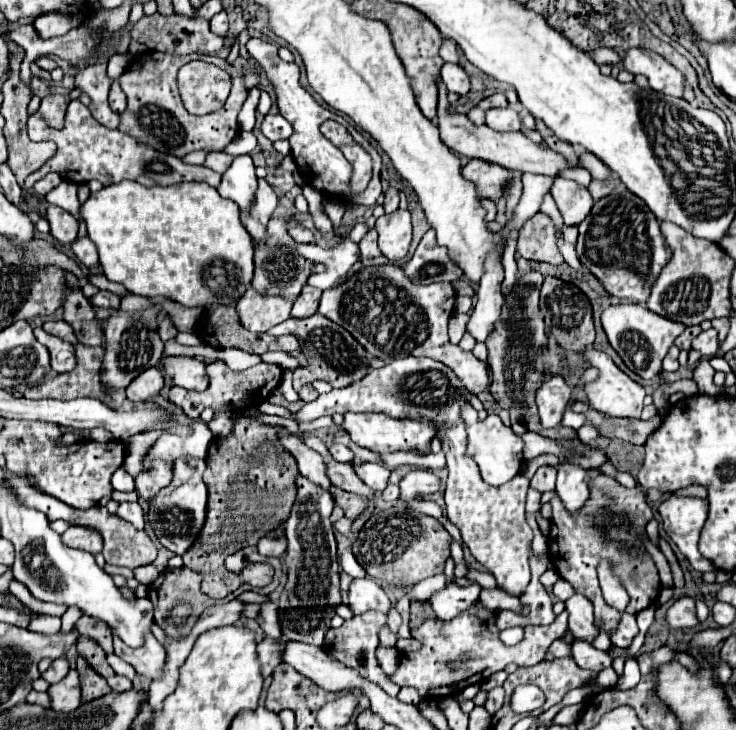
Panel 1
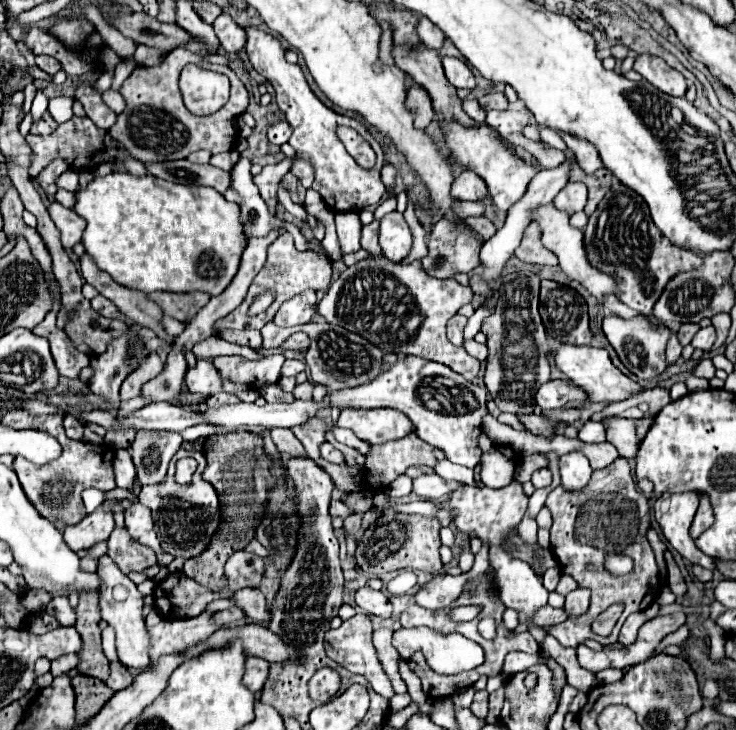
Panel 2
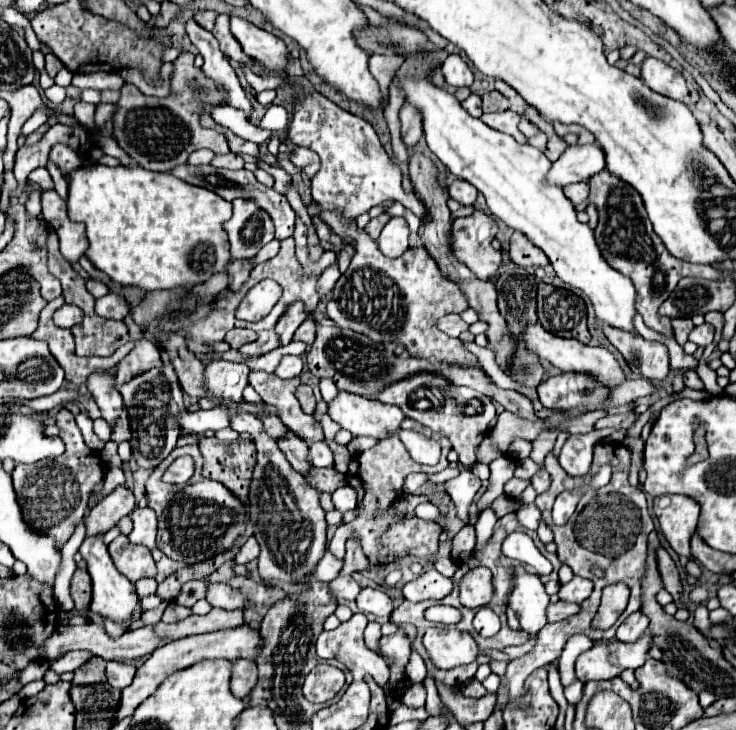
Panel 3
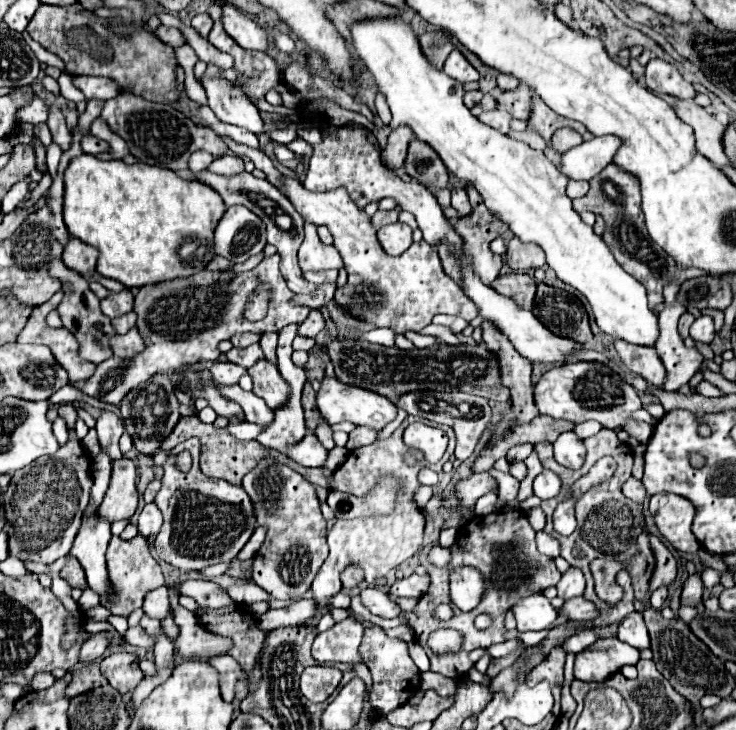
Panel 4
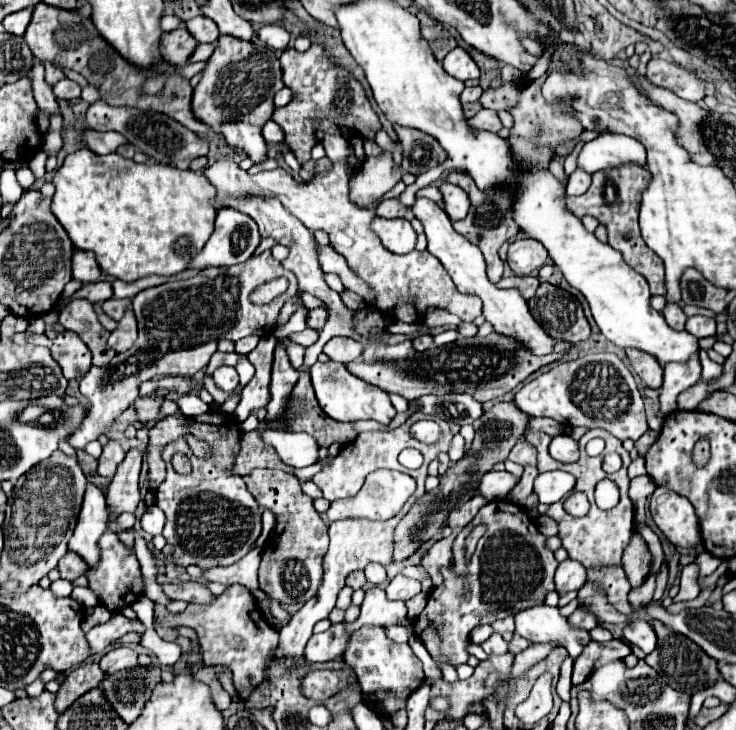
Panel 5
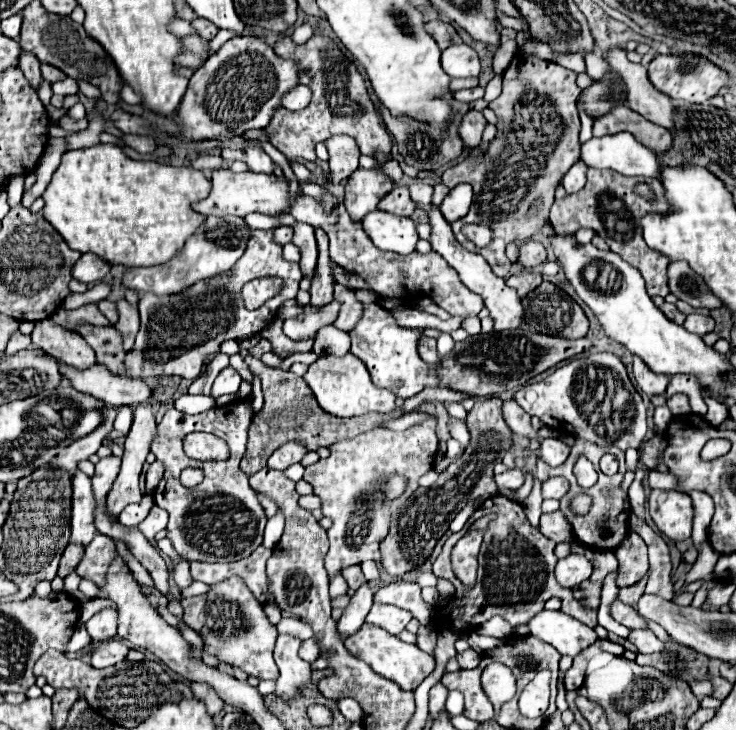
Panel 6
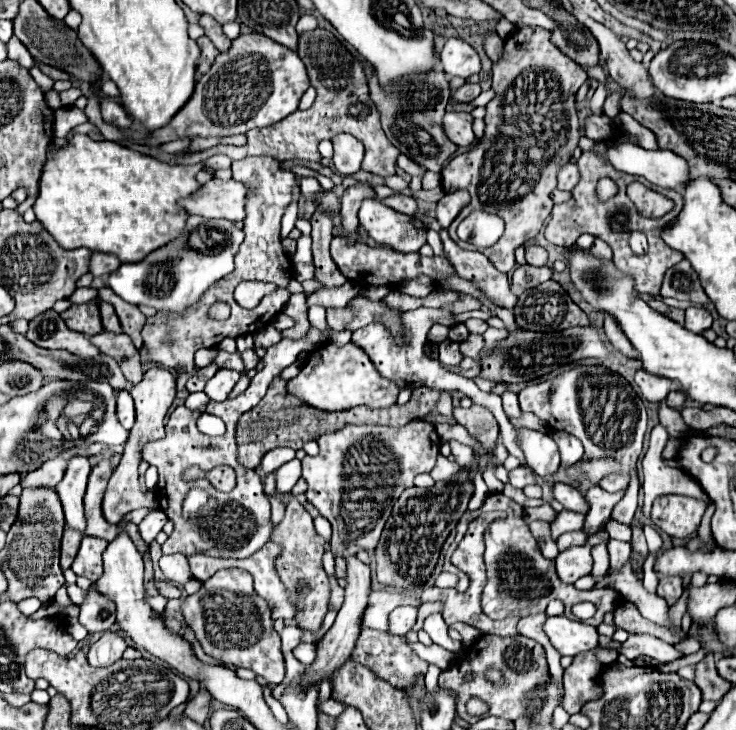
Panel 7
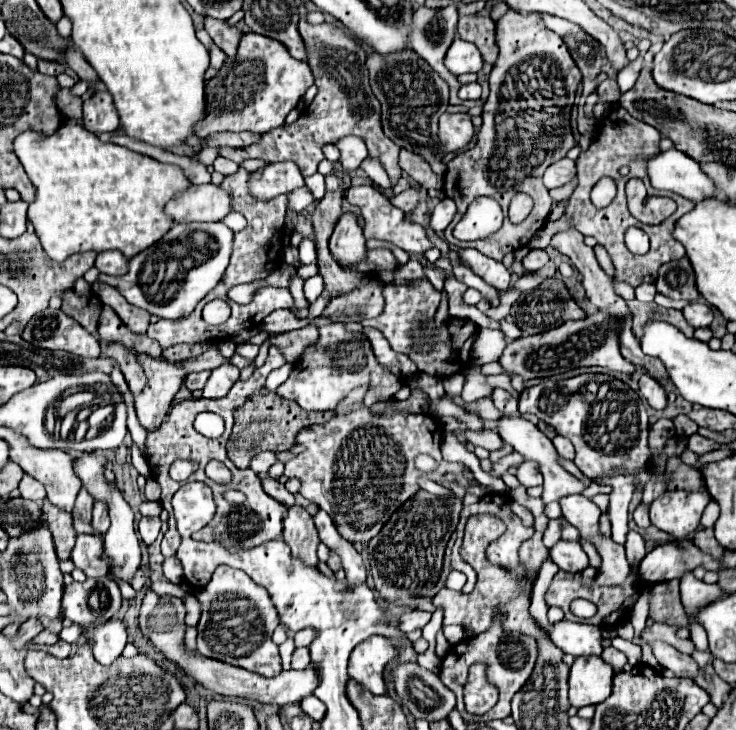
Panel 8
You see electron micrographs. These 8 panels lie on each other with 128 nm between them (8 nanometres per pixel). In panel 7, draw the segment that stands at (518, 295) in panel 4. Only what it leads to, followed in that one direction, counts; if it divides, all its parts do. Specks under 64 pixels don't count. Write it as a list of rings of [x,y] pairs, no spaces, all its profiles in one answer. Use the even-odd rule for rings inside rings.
[[[520,266],[512,272],[512,284],[520,290],[528,290],[528,288],[534,288],[546,280],[552,278],[552,270],[542,266],[542,268],[536,268],[536,266]]]

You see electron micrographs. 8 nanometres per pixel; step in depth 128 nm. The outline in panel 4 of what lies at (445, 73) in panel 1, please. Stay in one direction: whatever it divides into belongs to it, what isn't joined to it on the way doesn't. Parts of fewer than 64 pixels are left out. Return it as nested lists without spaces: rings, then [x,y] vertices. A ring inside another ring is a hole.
[[[452,50],[450,56],[446,58],[444,72],[462,84],[478,80],[478,72],[468,64],[468,60],[458,50]]]

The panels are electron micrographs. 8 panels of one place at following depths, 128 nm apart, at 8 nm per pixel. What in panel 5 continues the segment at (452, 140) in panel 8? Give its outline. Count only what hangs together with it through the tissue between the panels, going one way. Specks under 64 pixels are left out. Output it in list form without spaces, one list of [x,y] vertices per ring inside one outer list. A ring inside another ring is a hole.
[[[486,108],[480,110],[476,116],[472,116],[472,118],[468,120],[468,124],[470,124],[472,128],[476,128],[476,130],[488,130],[488,132],[498,132],[498,130],[502,130],[502,122],[500,122],[496,110],[486,110]]]

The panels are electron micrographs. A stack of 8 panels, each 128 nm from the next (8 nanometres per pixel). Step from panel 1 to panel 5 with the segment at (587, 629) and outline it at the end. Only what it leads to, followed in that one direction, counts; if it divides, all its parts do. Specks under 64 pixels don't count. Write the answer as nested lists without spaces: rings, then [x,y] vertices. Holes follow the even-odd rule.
[[[566,560],[556,568],[556,592],[578,592],[586,584],[586,568],[580,562]]]

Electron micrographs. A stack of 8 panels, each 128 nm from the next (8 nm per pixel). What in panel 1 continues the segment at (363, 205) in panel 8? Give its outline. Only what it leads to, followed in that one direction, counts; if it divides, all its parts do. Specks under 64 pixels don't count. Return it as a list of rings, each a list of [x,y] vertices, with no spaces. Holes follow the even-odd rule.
[[[396,210],[392,214],[384,214],[376,220],[378,232],[378,246],[388,260],[402,260],[410,250],[412,240],[412,226],[410,226],[410,212]]]

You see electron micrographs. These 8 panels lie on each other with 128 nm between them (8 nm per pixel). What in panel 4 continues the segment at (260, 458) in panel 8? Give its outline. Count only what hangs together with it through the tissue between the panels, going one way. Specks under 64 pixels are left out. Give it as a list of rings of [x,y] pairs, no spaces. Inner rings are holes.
[[[250,422],[235,425],[229,423],[226,428],[232,436],[243,441],[254,440],[254,438],[262,432],[262,430],[260,430],[260,426],[250,424]],[[308,434],[288,448],[288,456],[306,468],[322,468],[328,460],[328,450],[318,442],[314,434]]]

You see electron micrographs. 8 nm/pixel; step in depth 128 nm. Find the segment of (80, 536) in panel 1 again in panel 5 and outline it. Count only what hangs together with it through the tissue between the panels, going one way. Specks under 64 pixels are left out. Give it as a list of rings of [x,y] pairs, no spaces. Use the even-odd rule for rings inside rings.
[[[132,448],[126,454],[126,458],[118,464],[116,474],[106,492],[106,504],[110,512],[122,514],[136,510],[140,502],[140,492],[138,492],[140,464],[142,464],[142,452],[138,448]]]

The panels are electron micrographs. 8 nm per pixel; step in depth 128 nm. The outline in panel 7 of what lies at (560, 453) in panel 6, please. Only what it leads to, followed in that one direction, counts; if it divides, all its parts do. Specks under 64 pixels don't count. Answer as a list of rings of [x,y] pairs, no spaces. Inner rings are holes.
[[[520,428],[518,444],[524,450],[524,456],[526,456],[528,466],[536,474],[540,474],[542,478],[554,474],[556,468],[560,466],[558,446],[556,446],[556,442],[548,434]]]

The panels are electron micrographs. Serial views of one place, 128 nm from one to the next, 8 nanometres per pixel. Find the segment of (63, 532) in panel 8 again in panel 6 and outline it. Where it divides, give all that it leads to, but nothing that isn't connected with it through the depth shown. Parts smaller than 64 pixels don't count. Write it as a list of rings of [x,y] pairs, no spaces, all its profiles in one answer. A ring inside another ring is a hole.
[[[68,544],[68,548],[66,548],[64,554],[62,554],[62,560],[60,560],[58,576],[60,576],[60,578],[66,578],[68,574],[72,574],[72,572],[78,568],[78,562],[82,560],[82,554],[84,554],[84,548],[82,548],[82,546],[78,546],[78,544]]]

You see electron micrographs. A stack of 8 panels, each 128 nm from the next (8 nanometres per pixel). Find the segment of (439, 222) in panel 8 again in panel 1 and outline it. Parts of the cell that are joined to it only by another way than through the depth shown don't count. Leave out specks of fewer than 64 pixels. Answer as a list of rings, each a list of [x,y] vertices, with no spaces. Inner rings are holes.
[[[474,158],[462,168],[462,176],[476,184],[480,198],[496,200],[506,196],[506,182],[510,182],[512,172],[504,170],[502,166],[494,166],[492,162]]]

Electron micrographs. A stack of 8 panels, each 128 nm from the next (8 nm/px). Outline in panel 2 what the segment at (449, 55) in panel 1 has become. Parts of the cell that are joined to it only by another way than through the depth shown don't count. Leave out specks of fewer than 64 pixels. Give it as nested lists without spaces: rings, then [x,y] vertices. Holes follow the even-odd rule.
[[[420,16],[420,22],[418,22],[418,36],[420,36],[420,40],[422,40],[426,46],[430,46],[430,48],[436,50],[436,52],[442,50],[444,40],[446,40],[446,36],[444,36],[428,18],[422,18],[422,16]]]

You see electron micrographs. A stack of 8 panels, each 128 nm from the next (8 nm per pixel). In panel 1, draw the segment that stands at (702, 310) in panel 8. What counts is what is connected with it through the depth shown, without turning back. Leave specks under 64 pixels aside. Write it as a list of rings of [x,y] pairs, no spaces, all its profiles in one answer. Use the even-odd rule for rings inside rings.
[[[704,330],[692,340],[692,350],[698,350],[702,356],[714,356],[718,352],[718,338],[716,330]]]

